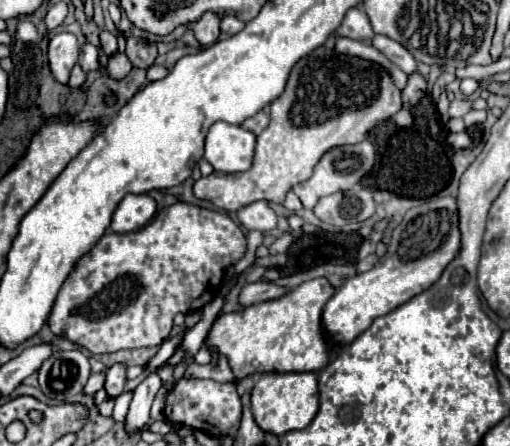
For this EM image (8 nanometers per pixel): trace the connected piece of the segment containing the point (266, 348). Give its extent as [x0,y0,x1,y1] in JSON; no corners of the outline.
[206,278,334,380]

